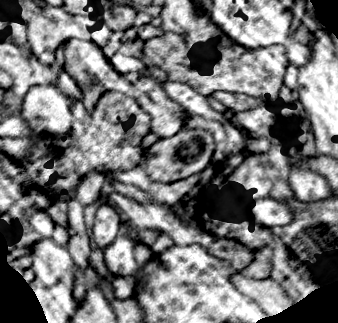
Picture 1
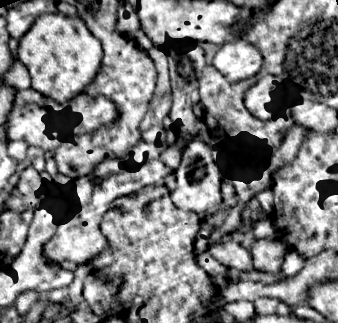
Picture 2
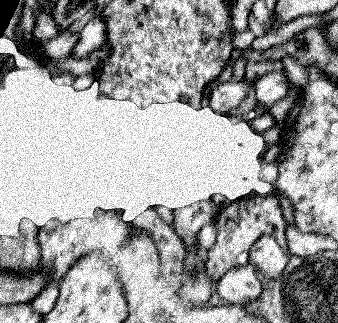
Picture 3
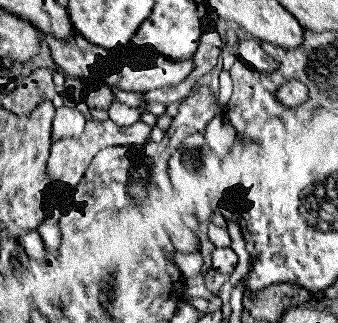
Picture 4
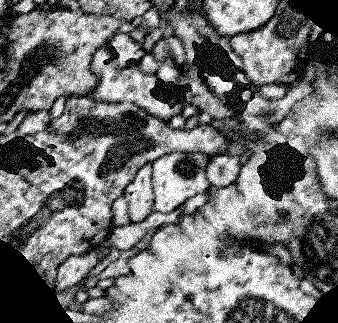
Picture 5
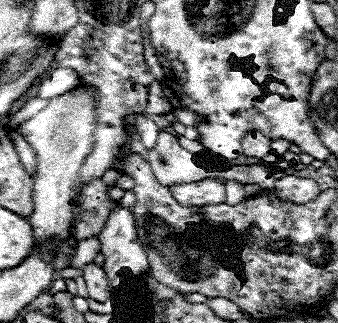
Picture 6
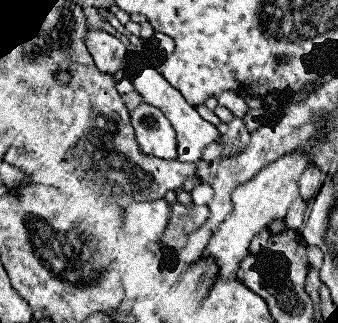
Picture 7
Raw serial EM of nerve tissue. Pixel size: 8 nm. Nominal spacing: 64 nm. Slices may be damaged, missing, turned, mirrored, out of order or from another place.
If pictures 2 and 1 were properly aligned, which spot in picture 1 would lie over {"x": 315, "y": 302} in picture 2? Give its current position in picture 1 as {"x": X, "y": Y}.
{"x": 90, "y": 314}

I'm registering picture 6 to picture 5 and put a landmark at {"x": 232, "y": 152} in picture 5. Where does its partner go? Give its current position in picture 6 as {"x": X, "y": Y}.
{"x": 125, "y": 126}

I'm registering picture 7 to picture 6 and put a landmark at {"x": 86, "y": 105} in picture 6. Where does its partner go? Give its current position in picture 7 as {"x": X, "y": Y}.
{"x": 276, "y": 175}

